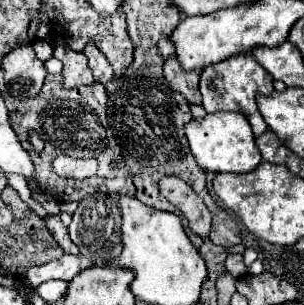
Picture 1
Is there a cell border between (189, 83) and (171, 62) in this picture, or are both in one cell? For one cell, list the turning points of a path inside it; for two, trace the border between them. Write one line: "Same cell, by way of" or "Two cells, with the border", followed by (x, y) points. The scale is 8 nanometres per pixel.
Same cell, by way of (190, 82), (185, 75)

